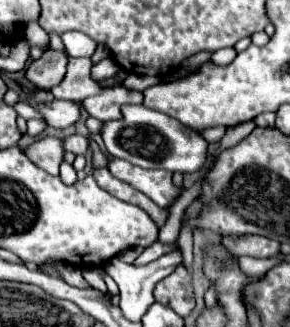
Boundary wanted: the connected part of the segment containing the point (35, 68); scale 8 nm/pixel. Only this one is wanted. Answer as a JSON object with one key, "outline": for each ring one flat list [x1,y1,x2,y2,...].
{"outline":[[47,50,43,56,35,62,25,72,25,78,37,86,41,92,49,92,53,86,57,86,67,72,67,54]]}

